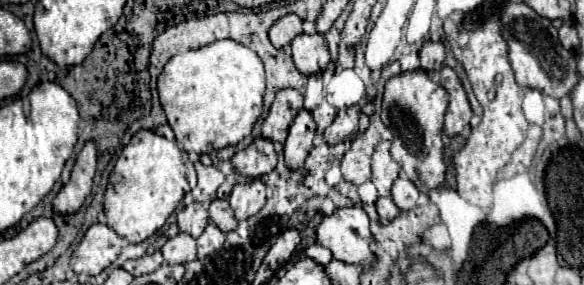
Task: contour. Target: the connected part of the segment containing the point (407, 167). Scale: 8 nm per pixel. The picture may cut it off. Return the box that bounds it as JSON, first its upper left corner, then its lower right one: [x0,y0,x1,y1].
[382,69,448,193]

